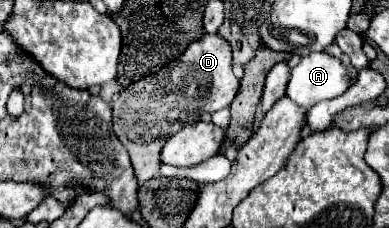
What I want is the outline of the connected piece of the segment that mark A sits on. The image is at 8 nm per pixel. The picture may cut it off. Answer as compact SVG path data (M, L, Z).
M324 50L310 52L290 70L288 96L304 108L312 108L320 100L336 98L348 88L348 68L336 56Z

